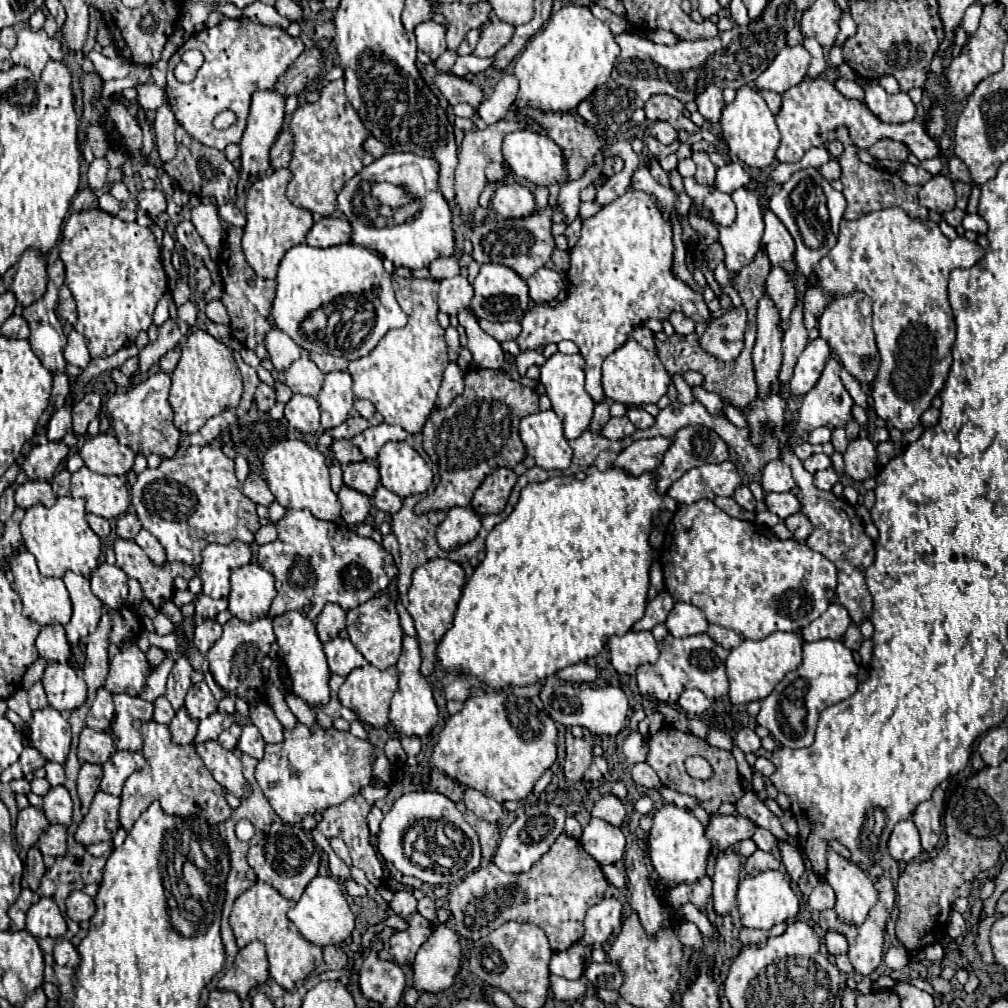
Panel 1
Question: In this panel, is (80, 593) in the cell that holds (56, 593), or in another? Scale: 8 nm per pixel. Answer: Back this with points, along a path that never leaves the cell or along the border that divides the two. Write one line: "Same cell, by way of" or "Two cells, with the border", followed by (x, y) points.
Two cells, with the border (62, 578), (72, 601), (72, 617), (67, 625), (64, 626)

